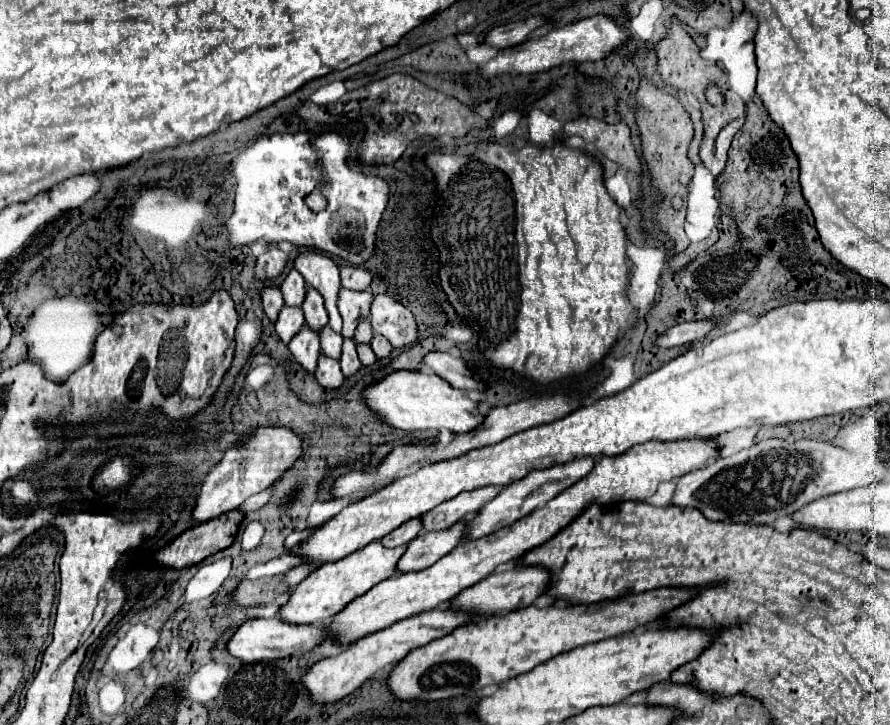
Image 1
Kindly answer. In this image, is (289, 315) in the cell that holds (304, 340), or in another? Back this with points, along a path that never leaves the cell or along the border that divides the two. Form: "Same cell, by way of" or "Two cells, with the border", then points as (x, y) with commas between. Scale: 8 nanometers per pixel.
Two cells, with the border (288, 345), (291, 342), (292, 336), (294, 334), (297, 334), (298, 330), (300, 330), (300, 328), (302, 328), (302, 326), (305, 323)

